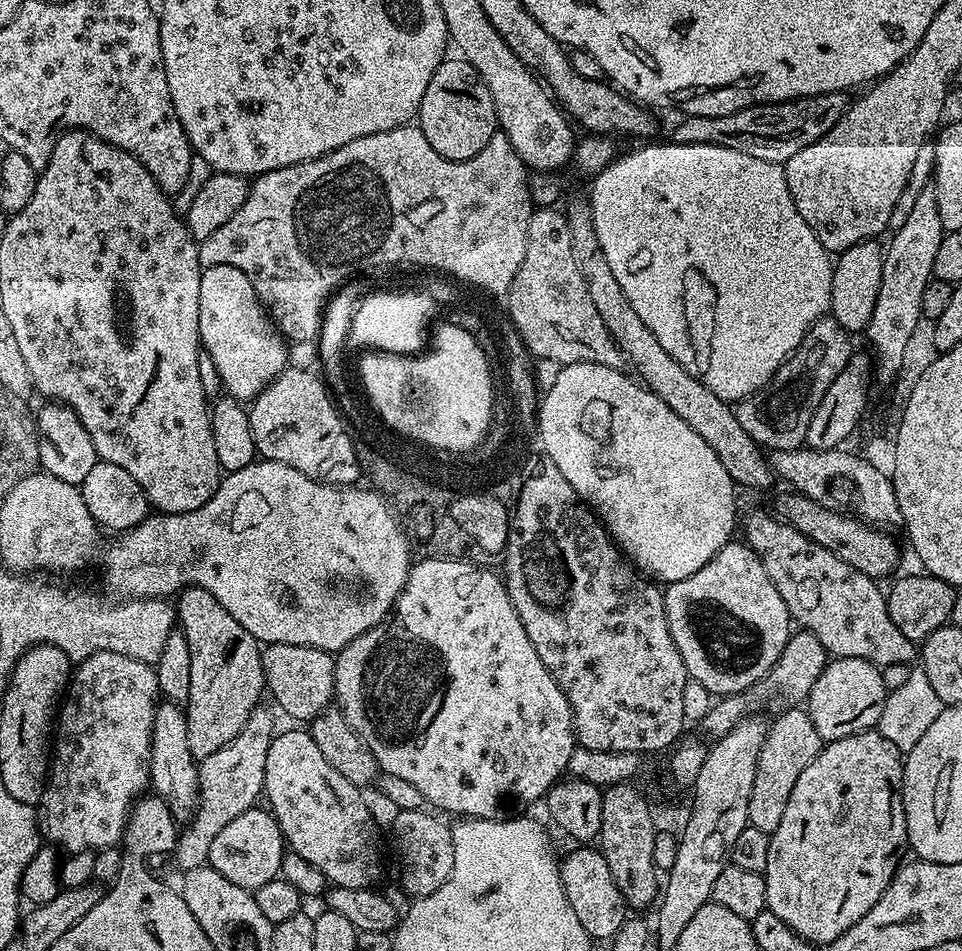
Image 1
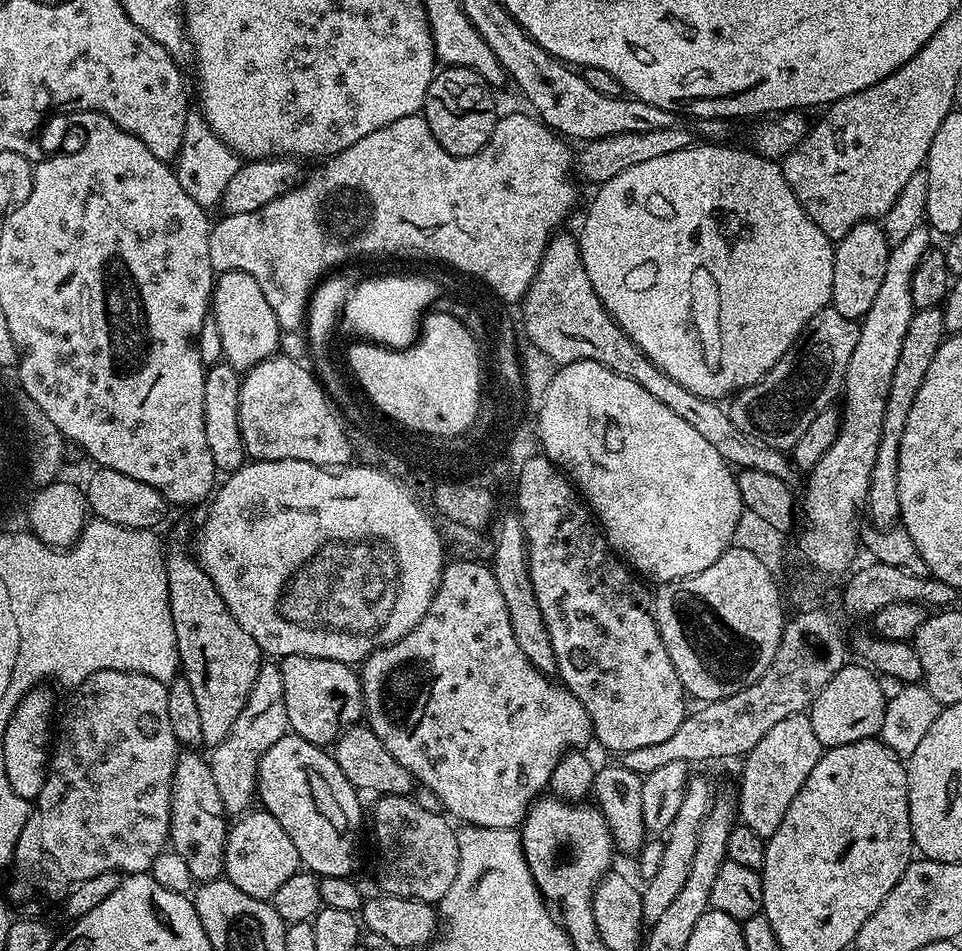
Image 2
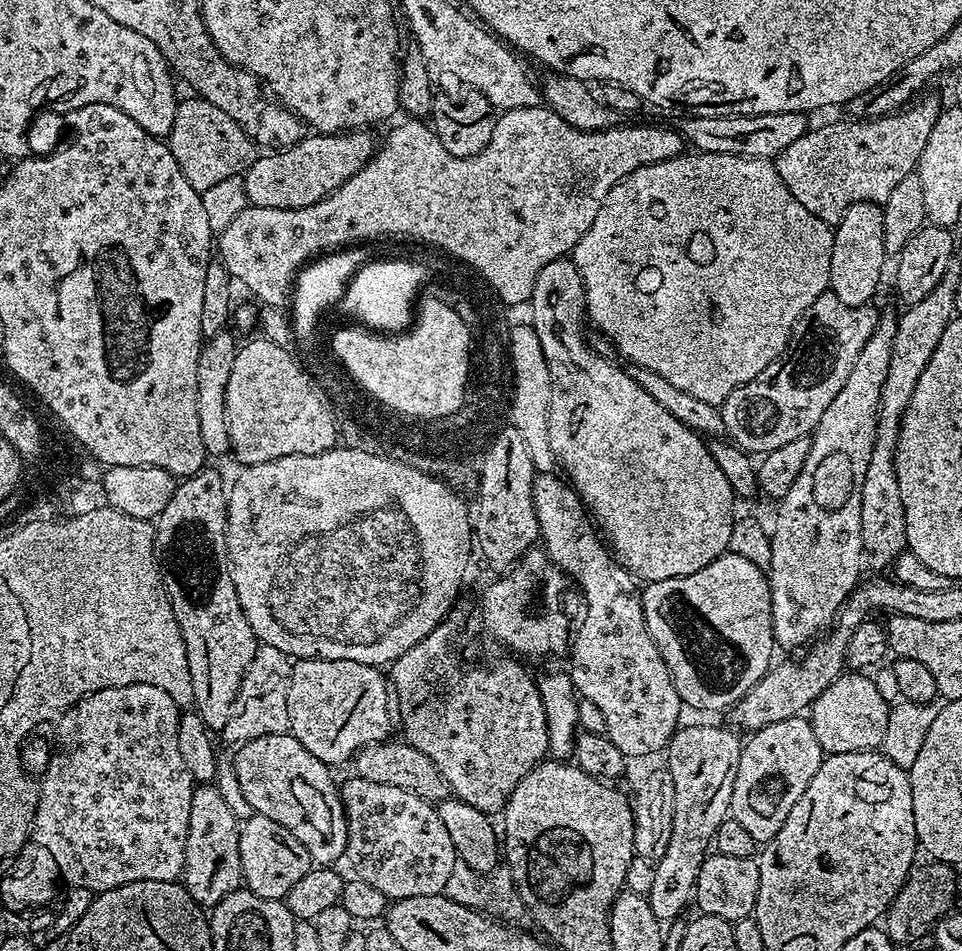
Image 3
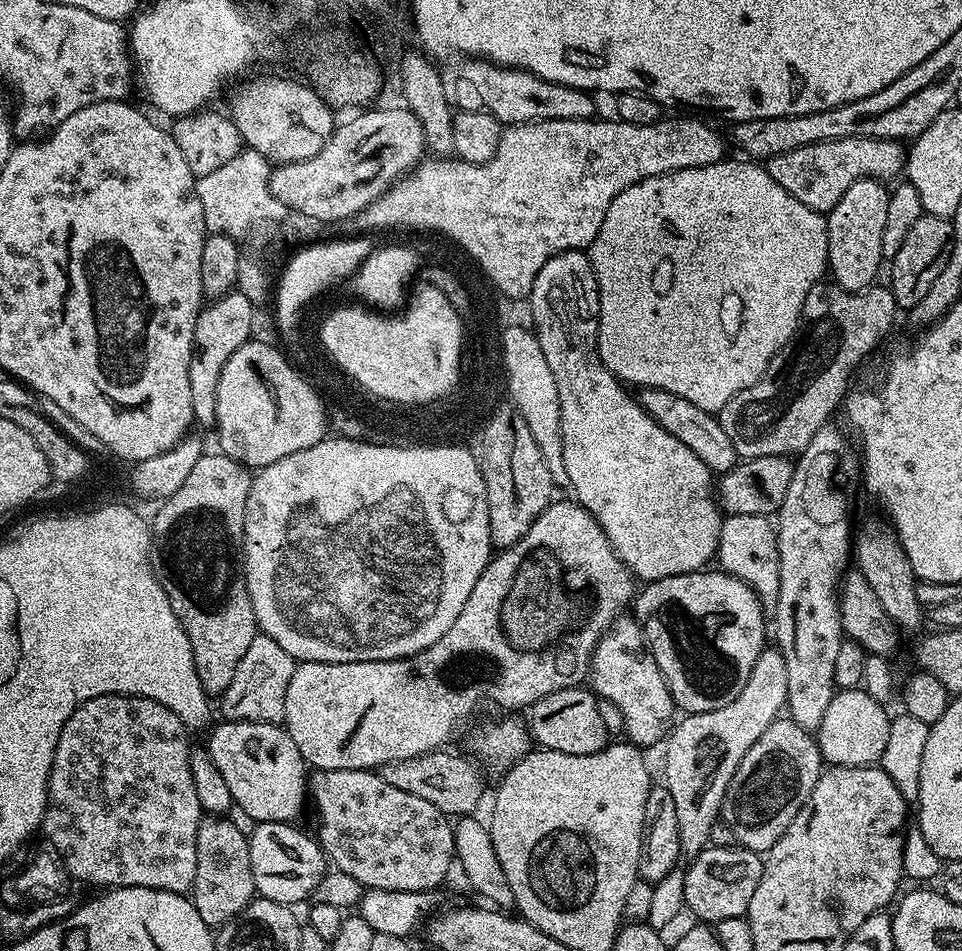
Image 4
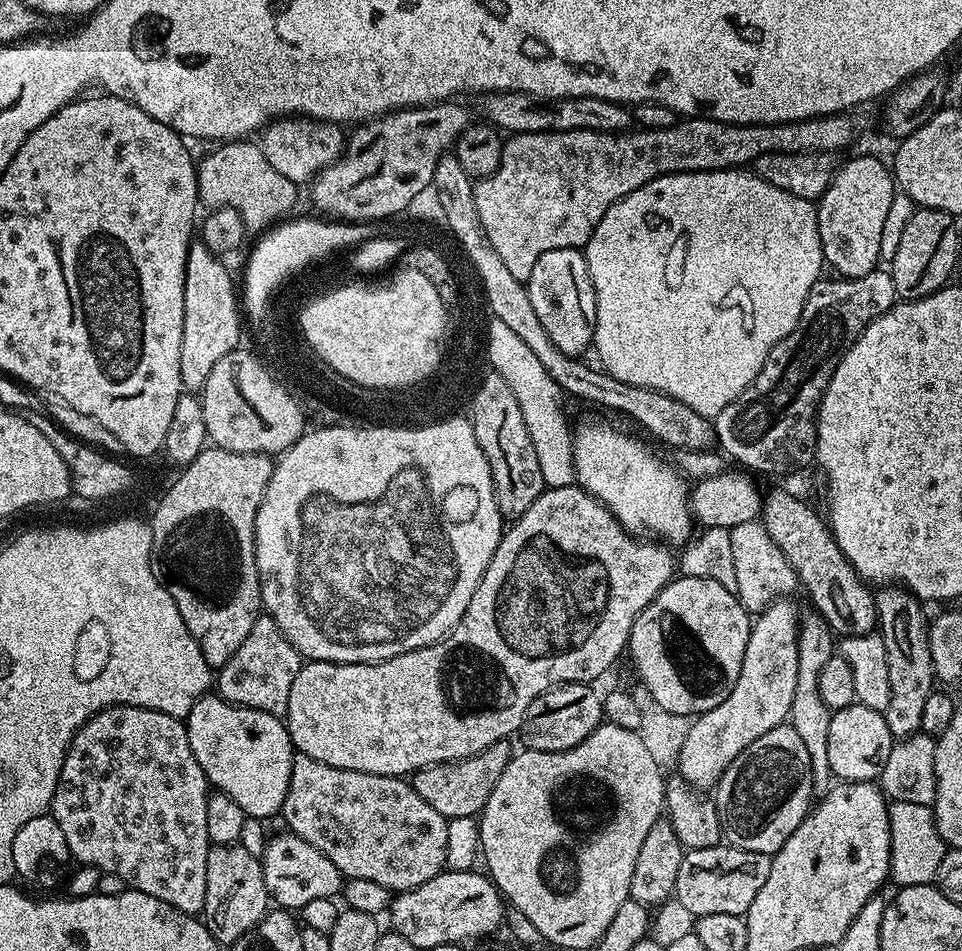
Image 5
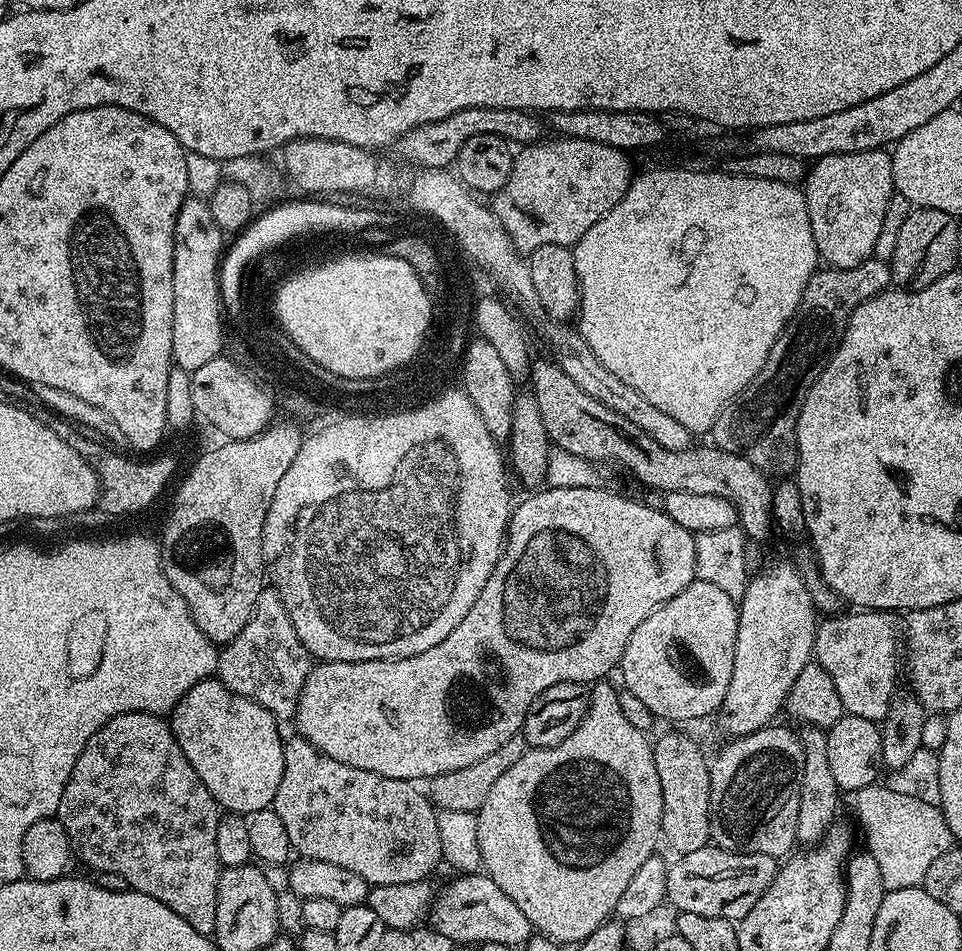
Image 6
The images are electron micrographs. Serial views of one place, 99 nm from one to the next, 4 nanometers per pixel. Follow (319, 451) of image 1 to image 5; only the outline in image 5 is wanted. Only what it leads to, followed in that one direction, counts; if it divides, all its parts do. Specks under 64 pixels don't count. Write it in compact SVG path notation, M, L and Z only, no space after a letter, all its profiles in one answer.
M237 350L226 354L226 358L222 358L216 365L214 370L210 370L210 378L206 378L206 386L201 388L198 397L202 408L202 415L205 418L205 430L207 432L207 439L211 441L217 448L225 448L231 452L241 452L242 454L256 454L258 452L264 455L279 454L290 448L289 440L296 439L296 433L300 431L300 413L297 412L296 407L292 404L291 400L288 400L288 396L285 396L285 391L282 390L280 382L274 381L268 375L269 366L263 359L255 352L256 356L252 352L244 352L245 350Z

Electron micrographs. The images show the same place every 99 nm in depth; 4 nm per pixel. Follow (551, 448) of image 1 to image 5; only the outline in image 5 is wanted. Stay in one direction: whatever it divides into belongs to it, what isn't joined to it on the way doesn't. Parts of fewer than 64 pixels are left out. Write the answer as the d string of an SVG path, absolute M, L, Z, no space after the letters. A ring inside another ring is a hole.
M578 248L546 250L546 254L534 262L534 270L530 270L526 285L530 303L550 341L564 355L583 357L583 352L587 348L589 351L592 344L596 325L594 282L590 282L590 270L586 266L583 251ZM588 420L575 425L572 433L574 470L576 484L589 492L598 502L605 504L614 518L631 535L637 538L651 538L669 546L684 546L694 536L694 521L690 507L690 484L671 463L659 460L642 441L628 432L619 432L612 424L600 420Z

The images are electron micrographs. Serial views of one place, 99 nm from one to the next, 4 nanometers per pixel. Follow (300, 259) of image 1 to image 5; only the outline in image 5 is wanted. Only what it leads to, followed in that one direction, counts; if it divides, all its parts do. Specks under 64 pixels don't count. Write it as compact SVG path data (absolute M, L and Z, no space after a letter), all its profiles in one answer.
M852 110L847 112L835 112L833 116L815 116L809 120L799 120L793 124L723 124L717 120L705 120L703 118L684 118L674 126L666 126L666 130L629 130L627 132L595 132L594 130L570 130L569 132L518 132L509 135L504 140L502 150L502 162L494 175L486 177L484 180L475 181L474 200L480 204L480 215L484 224L492 236L493 243L500 251L500 256L504 256L508 266L516 276L521 276L525 282L530 278L530 270L534 270L534 262L546 254L546 250L562 250L563 248L583 249L587 244L590 234L594 234L594 226L602 222L602 214L614 206L626 194L638 190L646 182L650 182L656 176L669 176L675 172L713 172L723 168L744 168L745 166L755 165L757 158L762 154L771 152L831 152L839 154L843 148L848 148L856 140L856 135L867 126L868 120L863 116L863 111Z

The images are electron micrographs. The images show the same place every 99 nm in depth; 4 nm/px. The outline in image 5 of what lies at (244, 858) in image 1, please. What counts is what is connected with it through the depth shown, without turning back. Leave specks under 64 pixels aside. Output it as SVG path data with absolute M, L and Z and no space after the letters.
M284 830L281 836L276 836L262 851L262 874L266 878L266 890L273 901L276 900L281 909L299 910L306 906L306 902L314 902L314 898L326 898L327 896L335 897L343 889L345 877L341 876L338 866L322 854L322 850L314 850L310 842L298 838L294 833Z

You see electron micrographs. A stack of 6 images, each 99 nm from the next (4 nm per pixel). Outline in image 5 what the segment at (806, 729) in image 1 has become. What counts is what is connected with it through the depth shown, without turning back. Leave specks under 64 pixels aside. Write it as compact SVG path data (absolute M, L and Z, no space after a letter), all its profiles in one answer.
M791 723L766 730L730 762L714 789L721 834L733 848L774 854L794 834L814 800L810 754Z

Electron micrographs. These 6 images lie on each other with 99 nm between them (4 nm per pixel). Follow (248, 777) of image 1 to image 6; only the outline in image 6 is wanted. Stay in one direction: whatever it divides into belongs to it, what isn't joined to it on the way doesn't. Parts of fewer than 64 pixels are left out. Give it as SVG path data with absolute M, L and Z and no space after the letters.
M266 586L262 594L258 594L258 602L254 606L254 614L250 614L250 622L242 626L242 634L238 634L230 643L219 649L220 661L216 667L216 676L234 694L242 694L258 706L262 706L277 721L291 721L298 710L298 698L302 694L302 686L306 686L306 678L314 667L314 657L302 646L298 634L294 630L294 622L290 622L290 614L286 614L286 606L275 588Z

